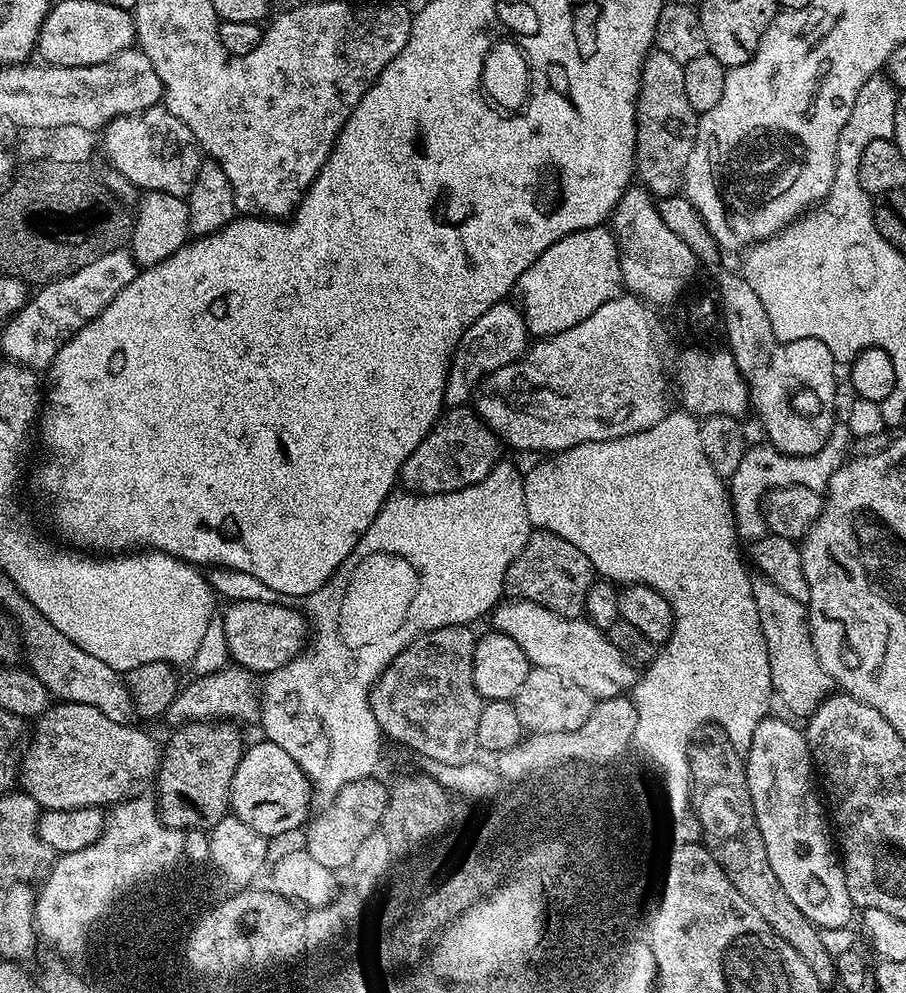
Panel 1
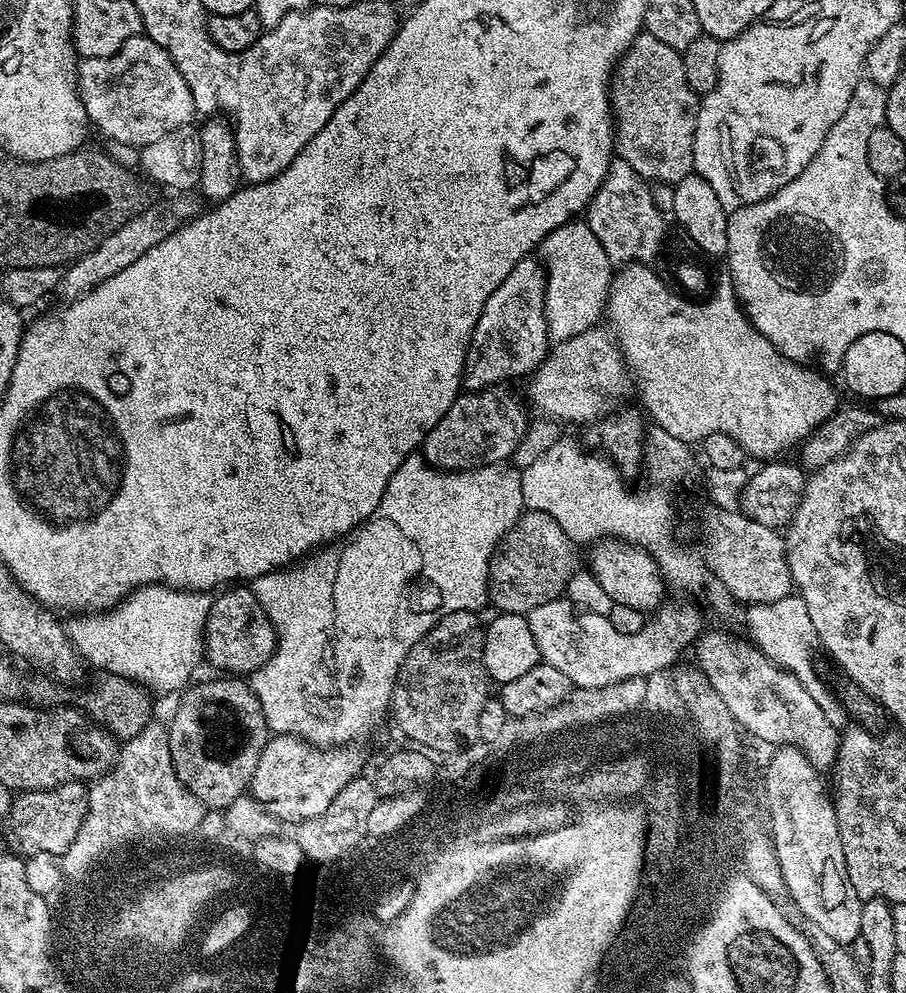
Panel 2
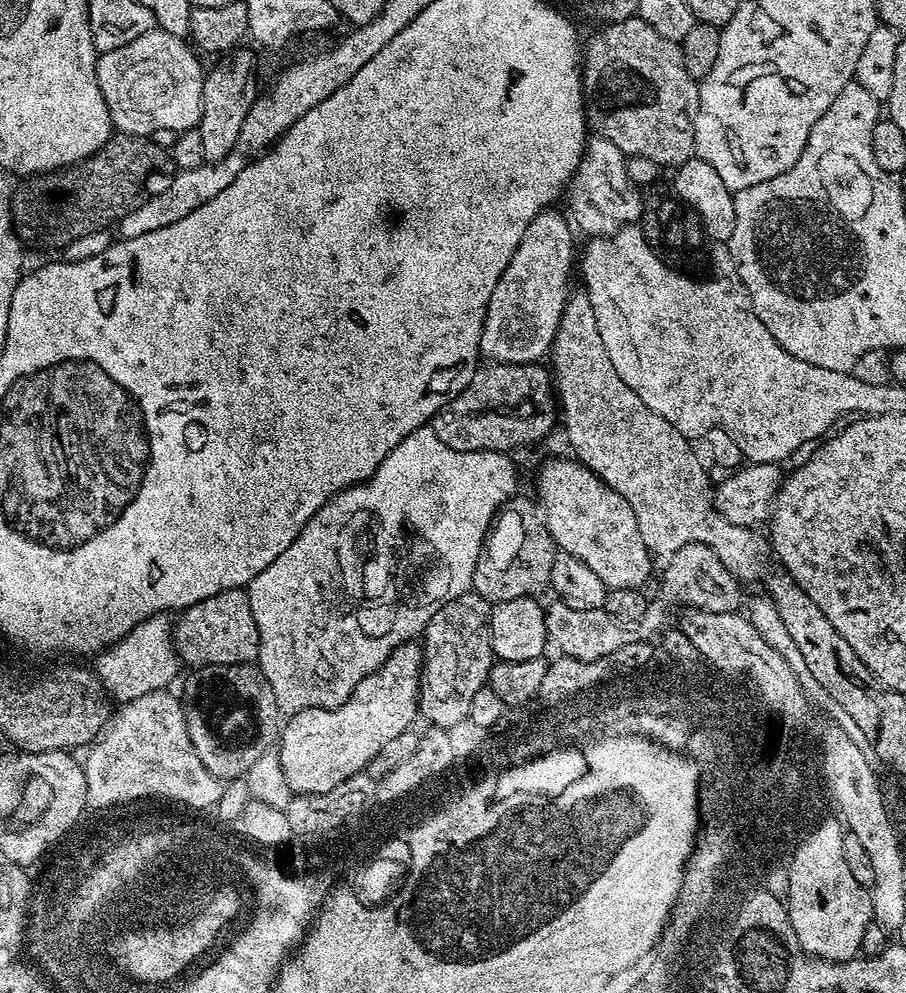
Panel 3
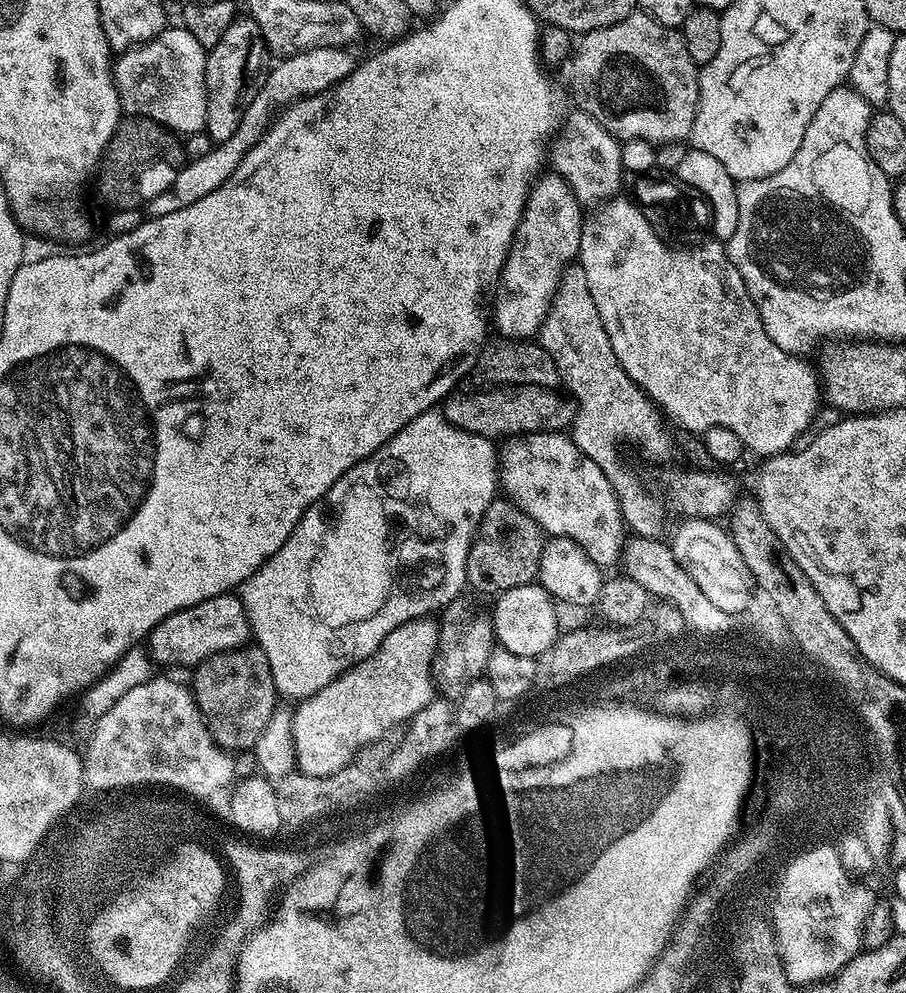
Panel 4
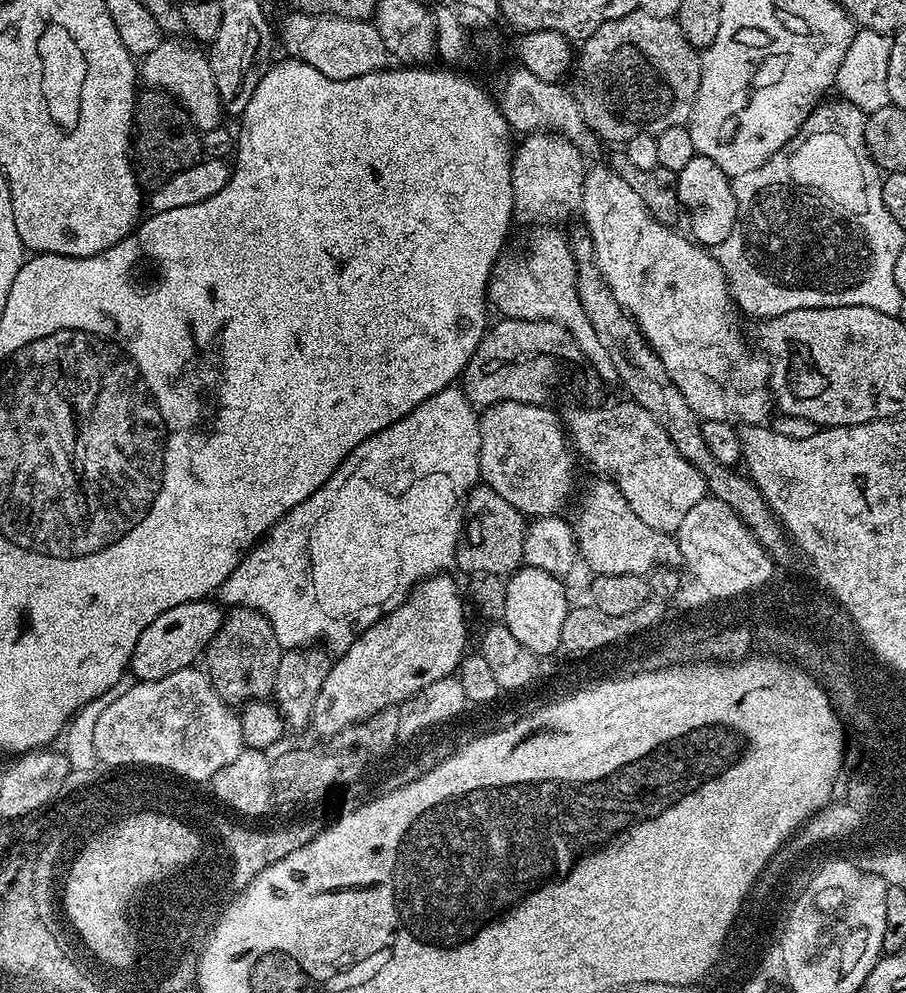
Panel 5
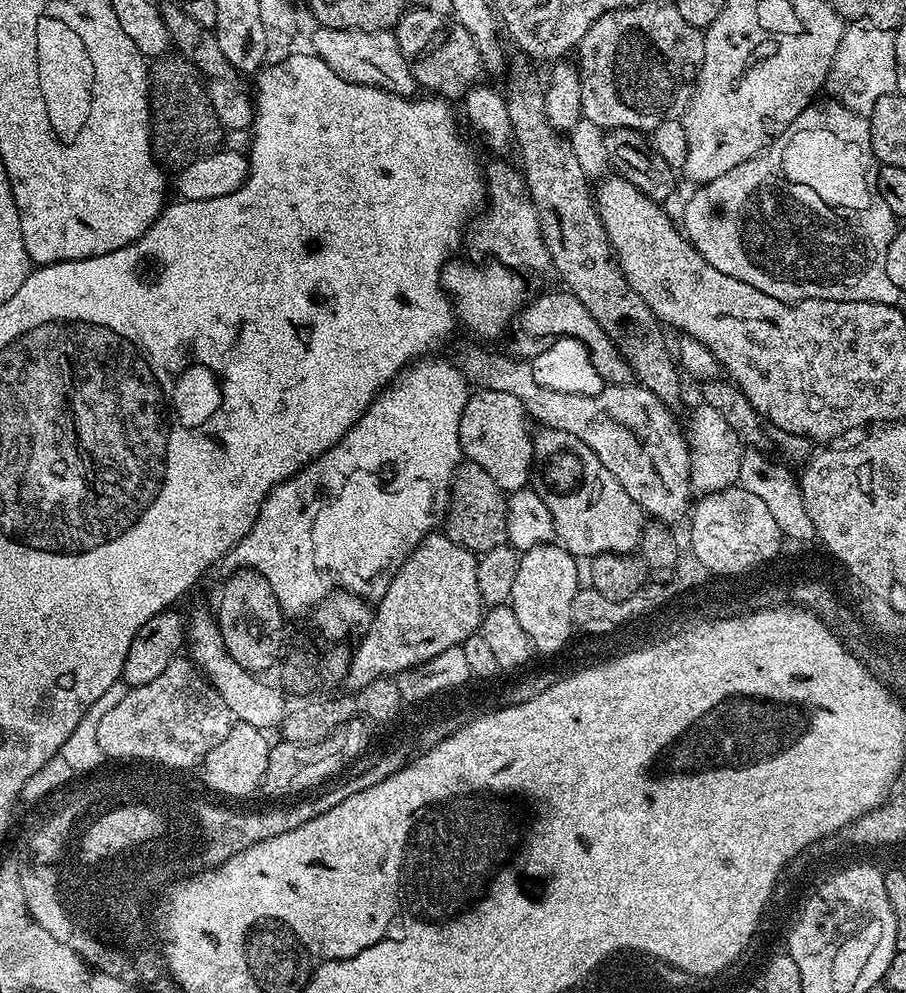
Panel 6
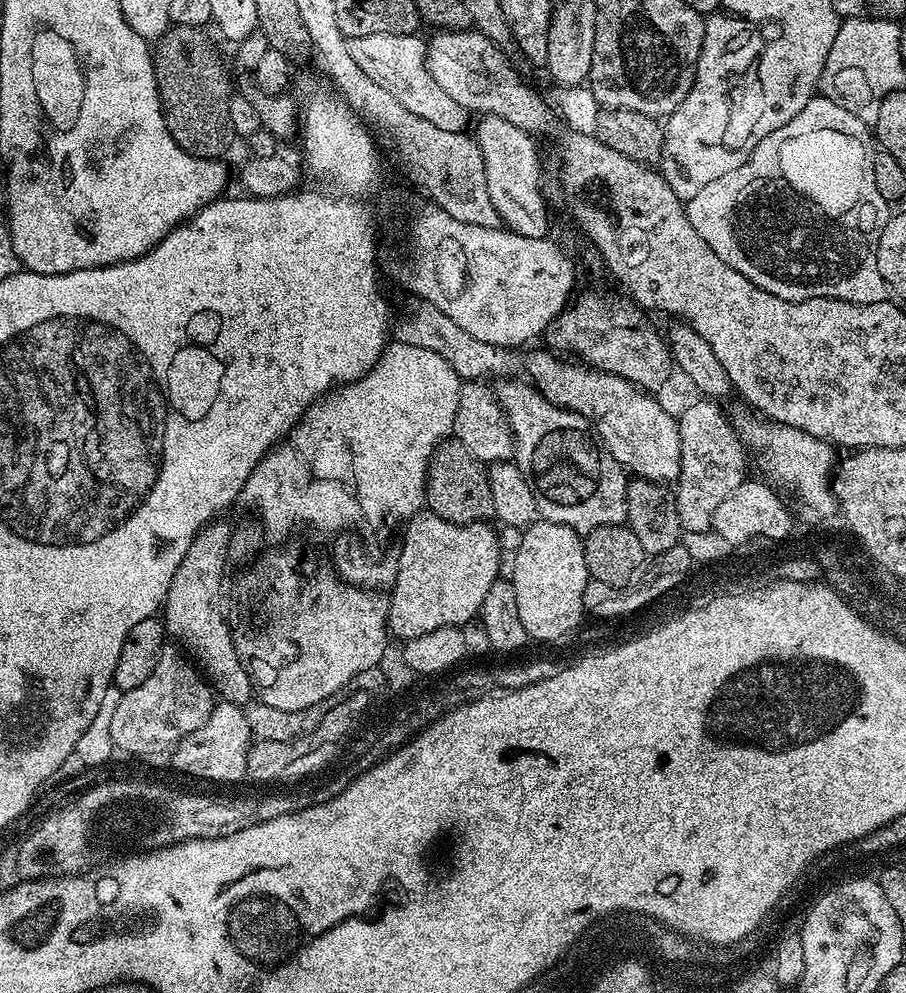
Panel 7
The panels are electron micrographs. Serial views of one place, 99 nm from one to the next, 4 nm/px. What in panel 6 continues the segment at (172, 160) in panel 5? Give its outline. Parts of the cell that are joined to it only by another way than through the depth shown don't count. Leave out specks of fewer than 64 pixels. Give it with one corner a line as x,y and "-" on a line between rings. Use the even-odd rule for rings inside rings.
168,54
151,65
148,78
148,110
152,113
152,146
161,157
173,160
176,166
194,162
212,152
221,151
226,130
218,122
208,97
205,81
195,66
179,54

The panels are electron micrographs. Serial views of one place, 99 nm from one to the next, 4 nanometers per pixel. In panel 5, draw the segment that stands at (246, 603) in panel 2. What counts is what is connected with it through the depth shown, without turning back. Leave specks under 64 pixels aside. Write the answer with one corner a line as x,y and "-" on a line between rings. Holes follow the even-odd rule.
211,599
191,600
182,602
166,614
158,614
146,630
142,630
142,638
138,638
138,646
134,646
131,675
137,681
157,680
166,678
166,674
174,674
183,668
193,667
205,655
205,648
211,639
218,634
226,615
225,609
219,603
211,604

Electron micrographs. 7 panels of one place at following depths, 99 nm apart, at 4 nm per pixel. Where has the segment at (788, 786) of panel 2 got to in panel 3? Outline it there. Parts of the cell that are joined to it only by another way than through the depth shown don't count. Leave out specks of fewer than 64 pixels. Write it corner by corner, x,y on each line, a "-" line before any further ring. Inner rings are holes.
839,819
832,824
824,824
824,828
819,828
816,836
810,838
810,843
800,848
800,856
796,856
796,864
792,864
792,878
786,885
786,907
792,933
796,935
796,941
802,944
805,954
817,956
819,960
843,962
853,959
860,952
860,943
868,925
873,923
871,891
854,880
843,856
845,833

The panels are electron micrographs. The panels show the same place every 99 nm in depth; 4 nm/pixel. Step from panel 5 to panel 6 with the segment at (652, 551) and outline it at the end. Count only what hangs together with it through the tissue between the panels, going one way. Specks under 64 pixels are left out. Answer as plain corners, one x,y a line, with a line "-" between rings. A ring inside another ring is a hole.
546,427
539,431
532,438
534,471
530,484
538,498
546,502
562,547
577,558
635,553
640,547
646,513
622,490
622,482
574,434

